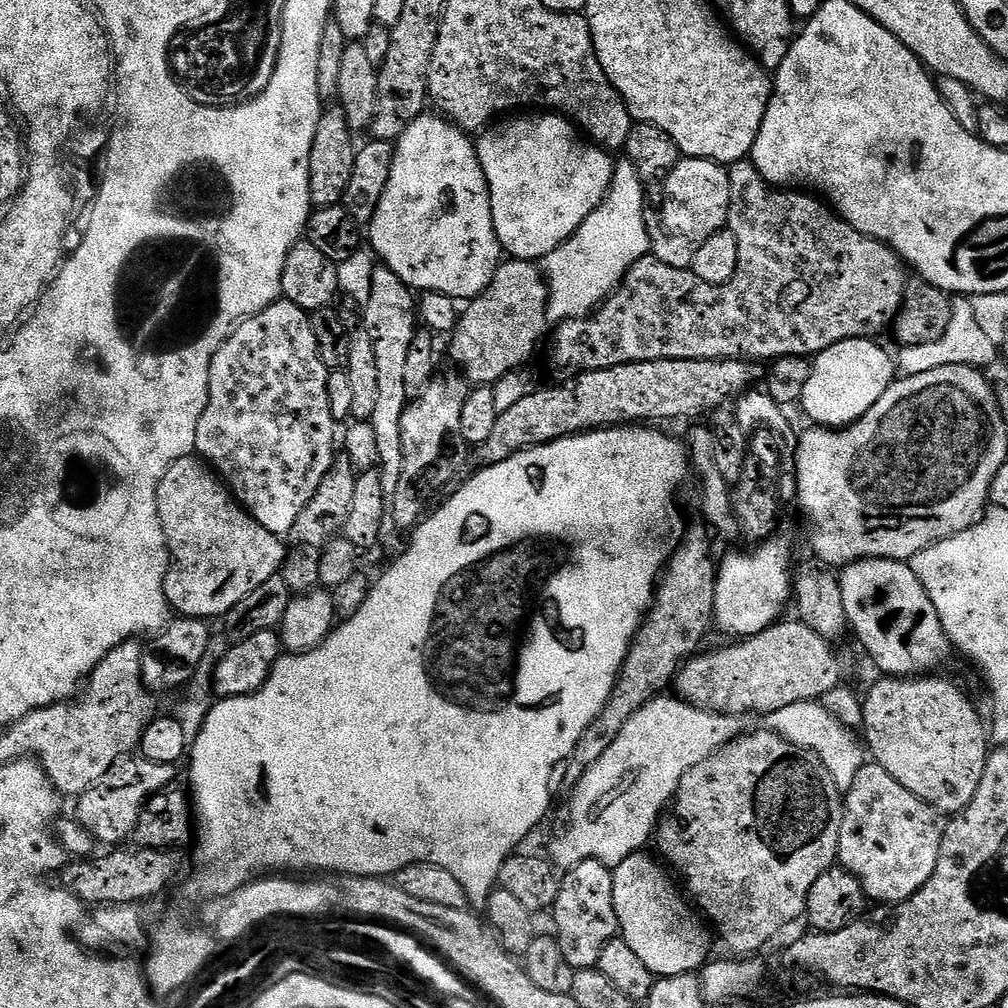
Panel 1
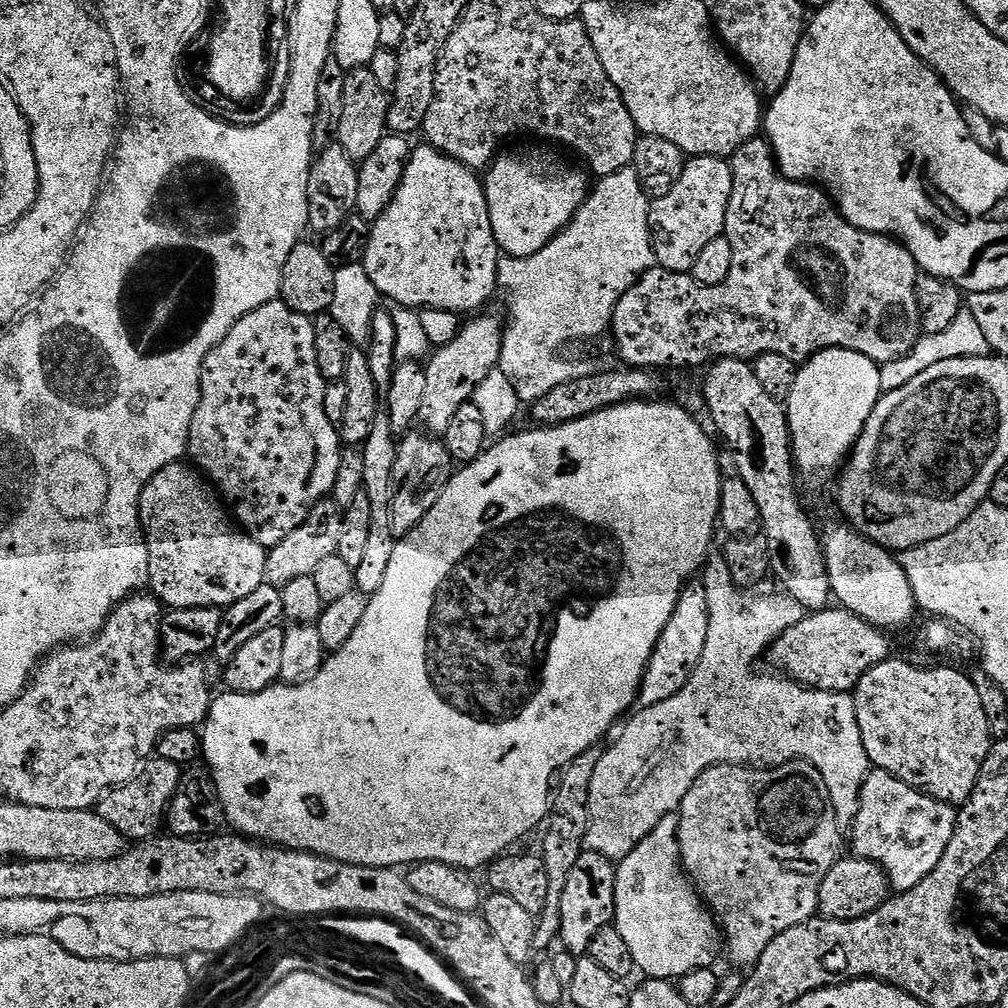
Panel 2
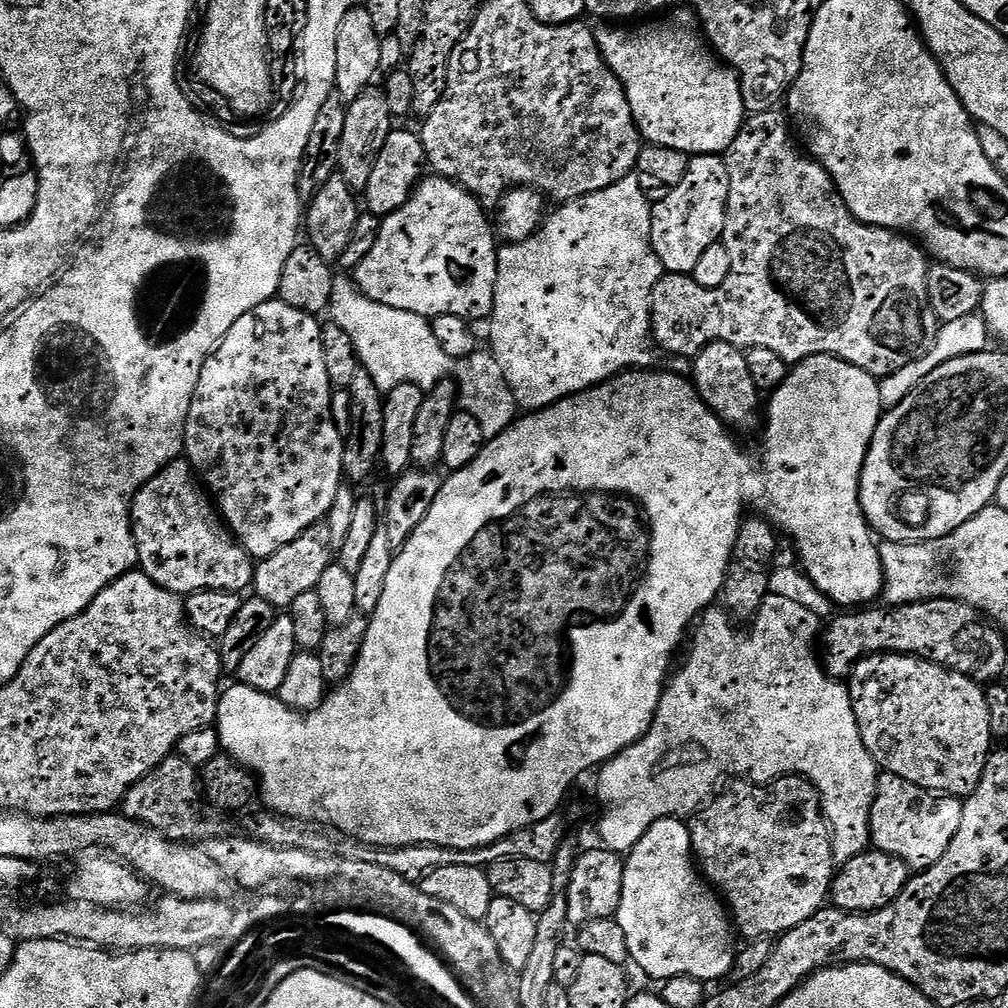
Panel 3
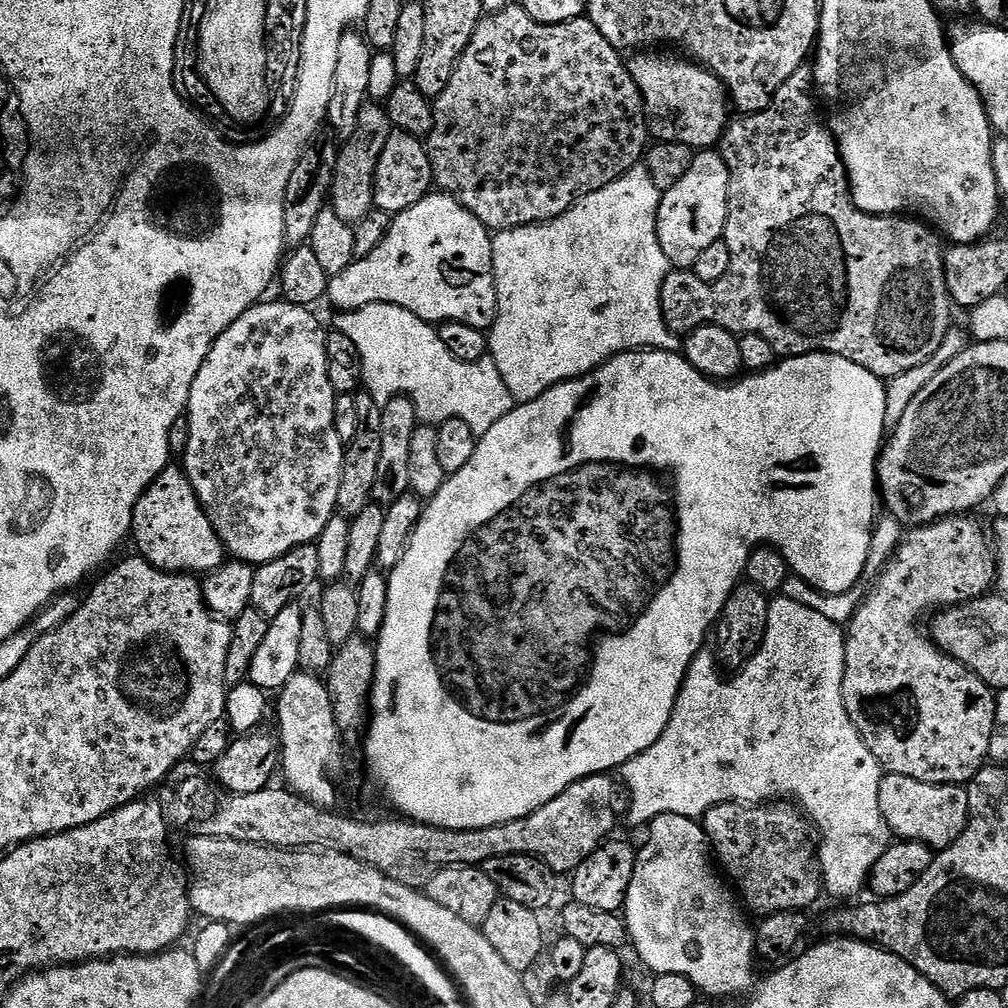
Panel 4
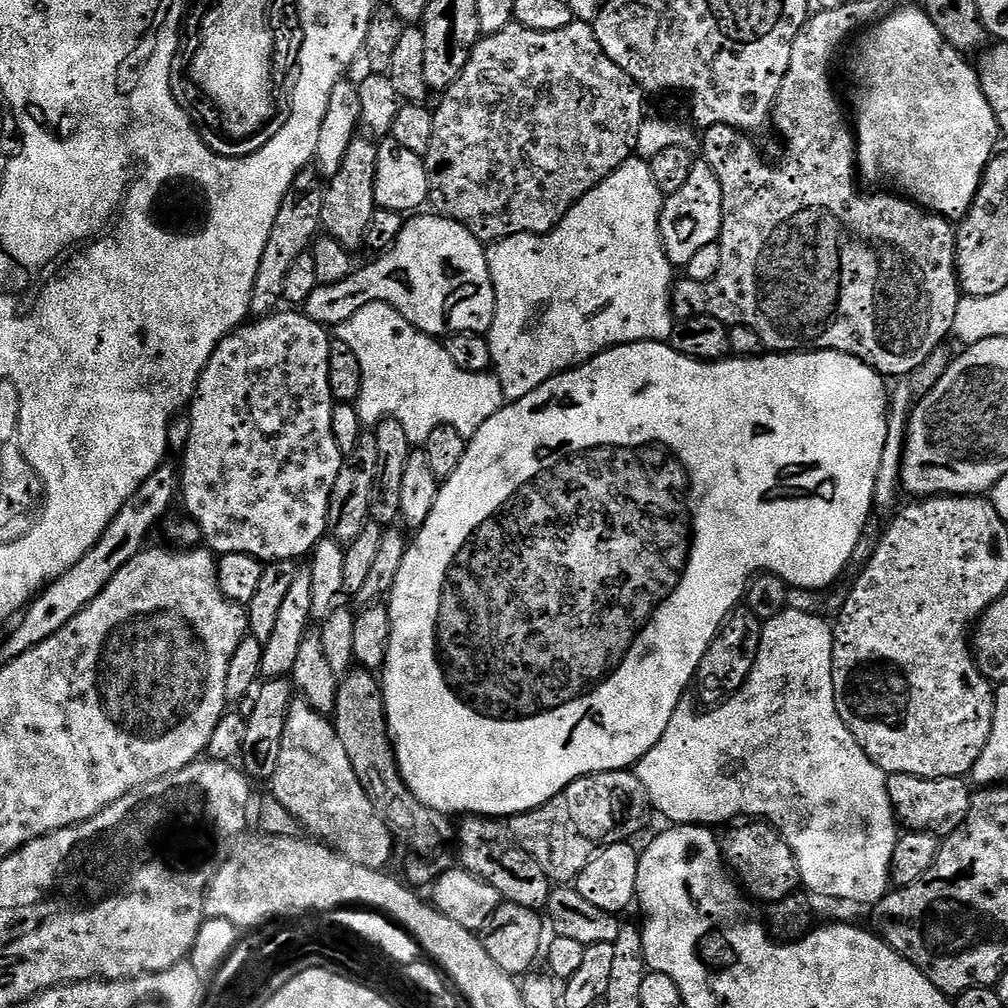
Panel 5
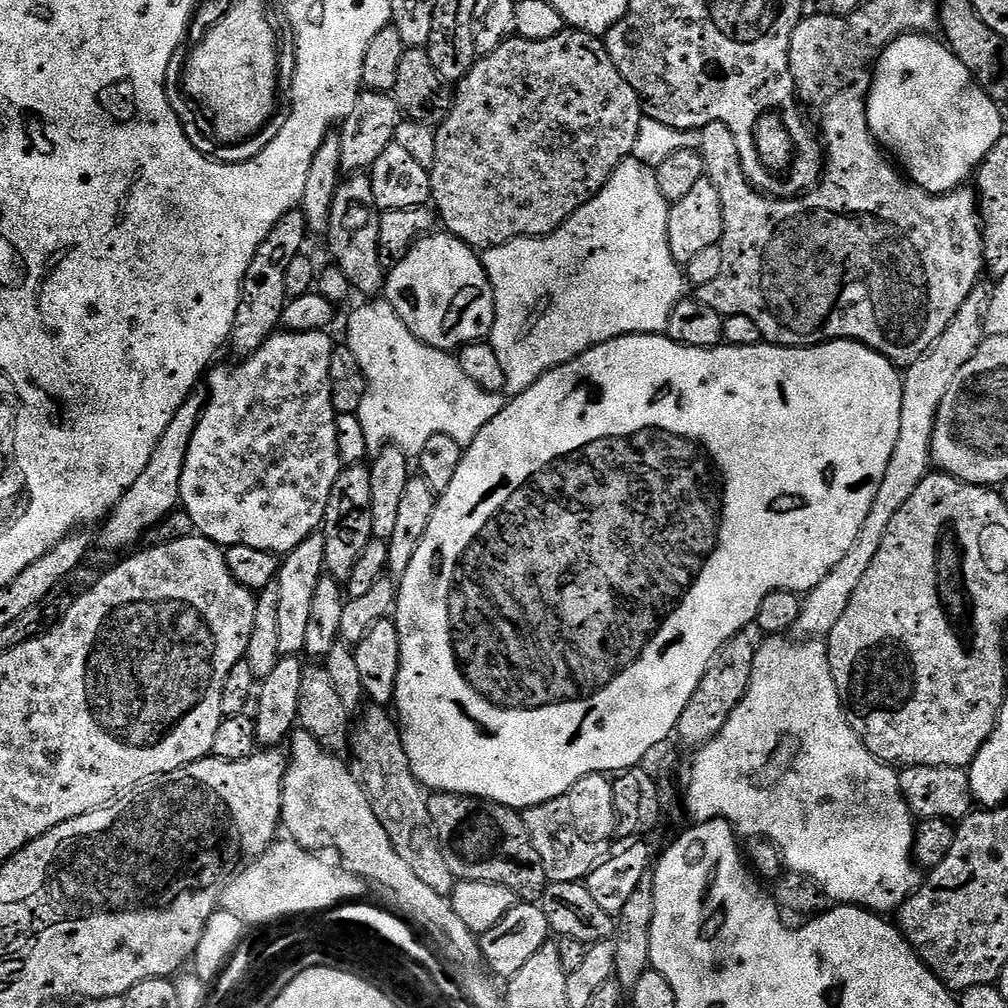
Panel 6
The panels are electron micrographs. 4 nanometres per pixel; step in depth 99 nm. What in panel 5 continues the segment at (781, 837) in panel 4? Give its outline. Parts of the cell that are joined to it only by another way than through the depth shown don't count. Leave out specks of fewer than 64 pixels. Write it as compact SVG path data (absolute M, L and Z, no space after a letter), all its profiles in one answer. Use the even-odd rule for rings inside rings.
M744 822L736 827L740 826L722 836L722 851L747 895L757 901L773 902L795 893L801 887L798 862L780 833L767 822Z

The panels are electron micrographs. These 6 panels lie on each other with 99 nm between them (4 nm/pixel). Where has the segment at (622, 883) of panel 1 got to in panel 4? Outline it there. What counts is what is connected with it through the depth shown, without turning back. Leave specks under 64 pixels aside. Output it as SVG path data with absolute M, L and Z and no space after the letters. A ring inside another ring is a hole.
M662 814L652 821L648 830L651 831L648 845L636 853L634 874L630 878L622 909L630 944L636 947L641 962L656 976L682 974L703 995L704 992L708 996L738 995L752 984L756 934L753 925L744 921L745 913L733 889L725 883L710 859L710 845L703 827L685 816Z

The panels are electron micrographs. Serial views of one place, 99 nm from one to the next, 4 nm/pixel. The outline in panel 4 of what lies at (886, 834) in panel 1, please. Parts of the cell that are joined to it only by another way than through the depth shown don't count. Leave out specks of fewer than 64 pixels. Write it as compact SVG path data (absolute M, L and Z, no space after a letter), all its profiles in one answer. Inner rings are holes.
M888 774L880 781L880 805L893 837L927 844L933 850L948 848L968 825L968 790L958 784L931 784L902 774Z

